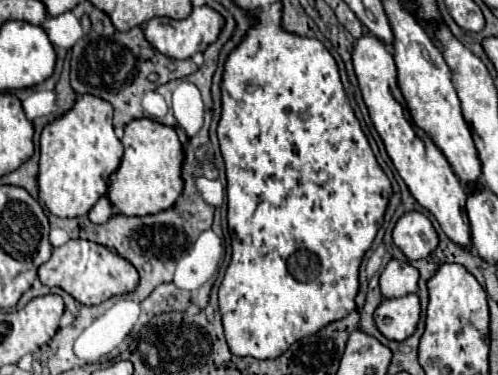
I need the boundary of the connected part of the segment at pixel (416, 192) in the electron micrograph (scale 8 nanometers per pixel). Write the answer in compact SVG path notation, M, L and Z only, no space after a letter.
M361 35L353 45L351 57L353 57L353 69L355 69L355 75L359 81L359 89L363 93L363 101L369 109L371 121L373 121L377 133L381 135L395 169L399 171L403 181L409 185L411 195L427 211L431 211L435 215L443 233L453 243L459 243L461 247L471 249L471 227L467 223L467 211L463 207L463 203L467 201L467 193L465 193L459 177L453 173L445 155L433 143L433 139L429 135L425 135L413 123L411 115L407 111L405 99L397 87L397 69L395 69L395 61L389 53L389 47L373 35Z

